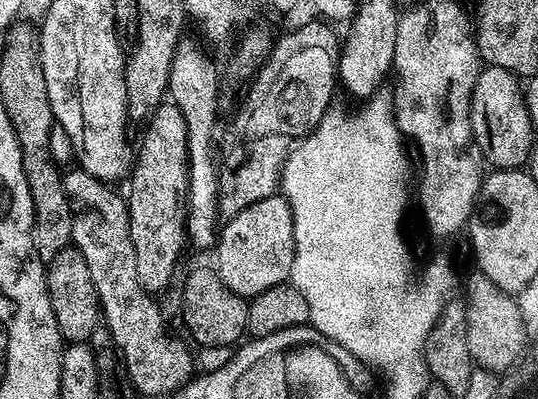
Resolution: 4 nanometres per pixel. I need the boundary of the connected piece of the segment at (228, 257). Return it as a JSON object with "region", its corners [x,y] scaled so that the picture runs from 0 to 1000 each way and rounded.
{"region":[[[513,484],[463,514],[463,524],[448,524],[441,544],[420,551],[403,589],[403,617],[398,622],[398,667],[411,704],[450,744],[465,744],[493,734],[493,724],[507,724],[507,714],[535,707],[548,652],[548,596],[545,594],[545,534],[537,504],[524,484]]]}

